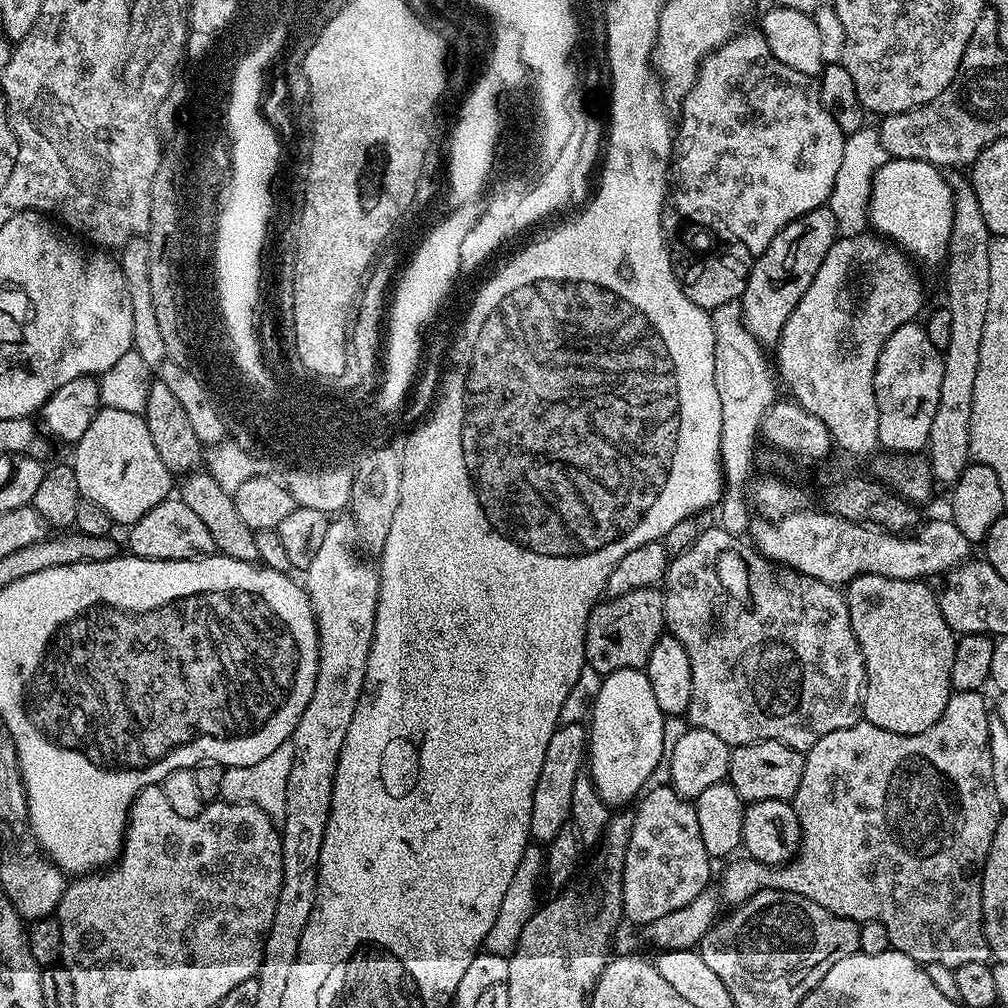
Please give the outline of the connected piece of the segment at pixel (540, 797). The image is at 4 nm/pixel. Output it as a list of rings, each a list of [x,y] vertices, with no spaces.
[[[583,723],[560,724],[546,746],[546,762],[534,786],[534,802],[530,810],[530,830],[533,841],[549,842],[572,819],[570,797],[574,794],[574,778],[582,774],[588,750],[588,728]]]

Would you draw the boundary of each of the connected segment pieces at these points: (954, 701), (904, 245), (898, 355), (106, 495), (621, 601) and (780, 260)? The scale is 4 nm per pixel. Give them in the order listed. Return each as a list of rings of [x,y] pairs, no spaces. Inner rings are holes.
[[[953,691],[946,702],[946,710],[942,710],[942,718],[930,726],[930,730],[922,730],[922,734],[894,734],[890,730],[882,730],[878,726],[861,722],[846,730],[834,730],[822,738],[813,748],[808,749],[804,758],[802,782],[798,782],[798,790],[794,797],[794,807],[800,823],[800,851],[795,860],[783,865],[760,864],[757,860],[743,858],[733,859],[728,869],[720,876],[718,896],[728,906],[745,904],[754,894],[767,888],[783,888],[785,892],[802,894],[802,898],[810,898],[810,902],[818,902],[826,910],[838,914],[842,918],[850,918],[860,924],[873,920],[886,926],[886,934],[890,934],[890,942],[895,951],[914,958],[922,965],[937,964],[950,966],[966,966],[966,962],[989,963],[992,951],[986,942],[984,933],[984,915],[982,914],[982,874],[984,863],[990,854],[990,842],[994,842],[994,830],[998,830],[998,822],[1002,815],[1002,806],[994,795],[994,778],[990,774],[990,704],[983,700],[980,692]]]
[[[910,158],[888,159],[878,170],[878,174],[874,174],[868,210],[871,227],[881,237],[887,238],[907,253],[913,261],[943,265],[949,259],[952,228],[956,225],[956,197],[952,195],[949,177],[930,162],[918,162]]]
[[[920,322],[903,324],[886,338],[874,370],[874,394],[878,402],[879,447],[888,454],[920,454],[927,449],[938,394],[942,391],[944,358],[927,338]]]
[[[101,407],[73,452],[76,453],[70,457],[70,463],[81,497],[94,502],[94,506],[102,506],[113,525],[130,526],[138,522],[142,514],[150,514],[154,506],[169,499],[171,488],[173,491],[173,473],[162,466],[162,458],[158,458],[150,430],[139,412]]]
[[[659,587],[630,590],[630,594],[604,598],[593,608],[586,622],[584,631],[584,659],[586,664],[598,673],[617,672],[623,668],[643,669],[650,658],[650,650],[654,650],[654,642],[665,635],[664,627],[664,594]]]
[[[827,206],[815,208],[810,210],[810,214],[799,216],[786,225],[778,238],[766,246],[763,254],[751,261],[746,290],[739,302],[746,330],[754,334],[759,344],[772,346],[780,339],[786,318],[794,314],[794,306],[798,306],[802,294],[806,294],[810,282],[814,282],[814,274],[818,274],[818,266],[822,266],[822,258],[830,254],[830,246],[836,239],[834,214],[830,214]]]

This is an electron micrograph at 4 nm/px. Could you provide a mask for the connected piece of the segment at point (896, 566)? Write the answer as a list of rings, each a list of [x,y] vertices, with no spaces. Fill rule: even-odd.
[[[797,510],[788,516],[776,519],[753,519],[750,524],[750,540],[756,551],[773,565],[783,566],[785,569],[799,572],[801,576],[809,576],[827,584],[847,586],[851,580],[862,574],[878,574],[899,580],[924,580],[929,578],[928,576],[936,575],[939,577],[963,564],[974,552],[974,546],[963,536],[962,530],[958,530],[958,526],[954,526],[954,522],[950,518],[932,520],[929,524],[921,523],[911,534],[900,535],[885,531],[879,526],[868,527],[863,523],[848,521],[829,510],[823,510],[823,512],[804,511]]]

